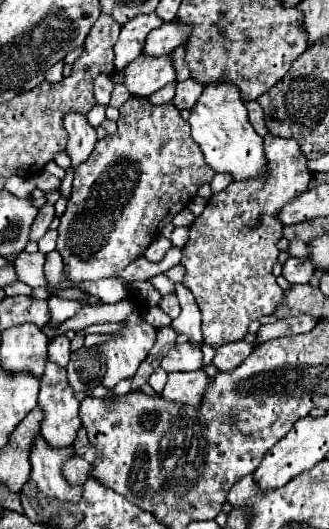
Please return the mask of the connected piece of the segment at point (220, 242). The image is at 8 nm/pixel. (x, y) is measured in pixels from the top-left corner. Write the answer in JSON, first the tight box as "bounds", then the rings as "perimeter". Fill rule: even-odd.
{"bounds":[180,135,310,349],"perimeter":[[[266,135],[264,155],[268,163],[266,171],[262,173],[264,179],[256,177],[250,181],[236,181],[236,183],[230,183],[224,191],[214,193],[204,213],[196,217],[194,223],[188,227],[190,237],[182,249],[180,265],[186,269],[182,285],[192,291],[198,303],[202,311],[204,343],[214,349],[232,341],[242,341],[254,319],[272,315],[276,307],[284,301],[284,291],[276,283],[276,277],[272,275],[272,267],[276,265],[280,255],[280,249],[276,247],[276,243],[282,239],[282,227],[284,227],[282,221],[278,219],[278,213],[284,205],[288,205],[308,189],[310,173],[306,169],[308,161],[300,153],[300,147],[296,147],[294,139],[276,139],[274,135]]]}

